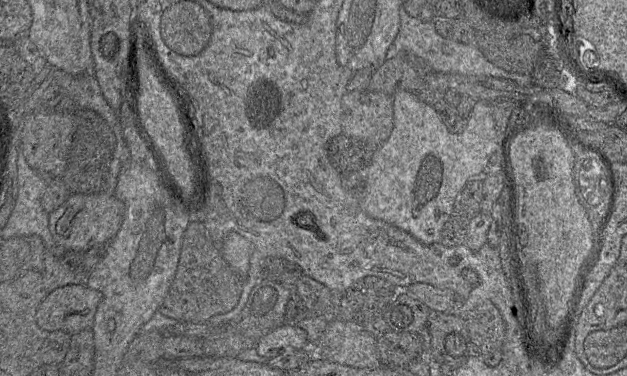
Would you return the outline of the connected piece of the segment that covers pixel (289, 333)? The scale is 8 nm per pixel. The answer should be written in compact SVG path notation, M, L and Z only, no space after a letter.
M283 323L263 335L255 348L260 356L271 359L284 352L308 348L308 337L295 323Z

